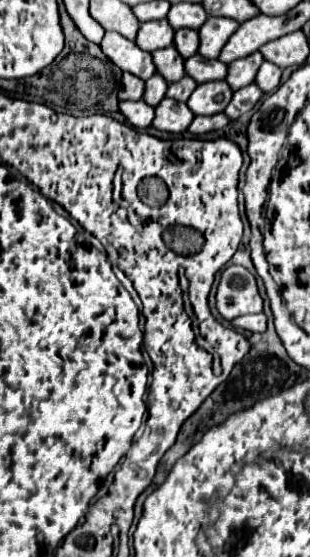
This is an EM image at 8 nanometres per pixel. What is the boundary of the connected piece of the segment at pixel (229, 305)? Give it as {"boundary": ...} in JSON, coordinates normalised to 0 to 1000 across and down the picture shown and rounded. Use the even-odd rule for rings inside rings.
{"boundary":[[[745,476],[713,490],[700,515],[700,555],[739,576],[771,566],[848,558],[829,504],[790,479]]]}

